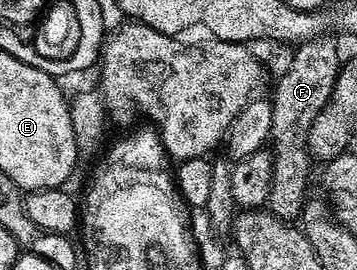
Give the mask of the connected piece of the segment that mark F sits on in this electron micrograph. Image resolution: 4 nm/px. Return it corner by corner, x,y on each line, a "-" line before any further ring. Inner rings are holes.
326,33
300,43
271,93
272,132
269,148
273,162
266,207
271,214
288,222
296,221
302,215
309,194
309,172
313,164
306,148
307,131
315,116
329,102
341,67
341,55
334,38
334,35

